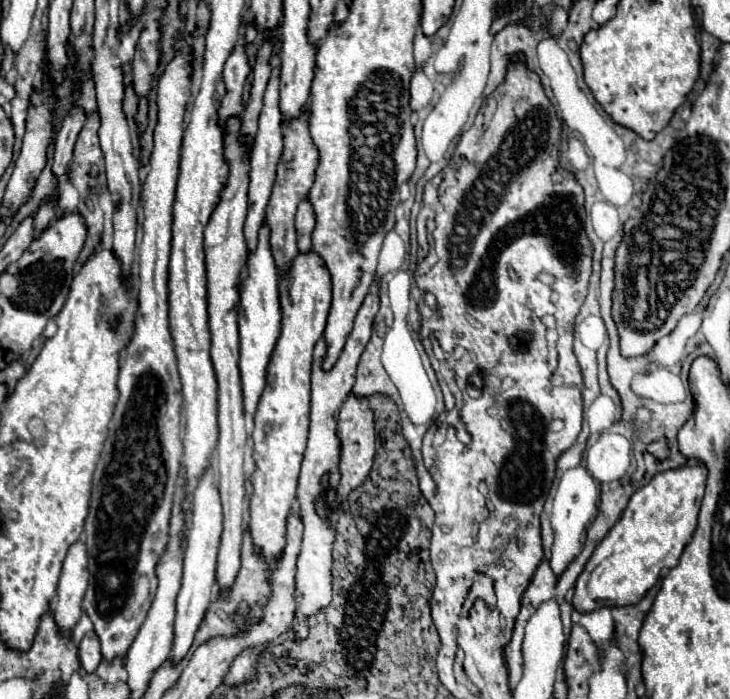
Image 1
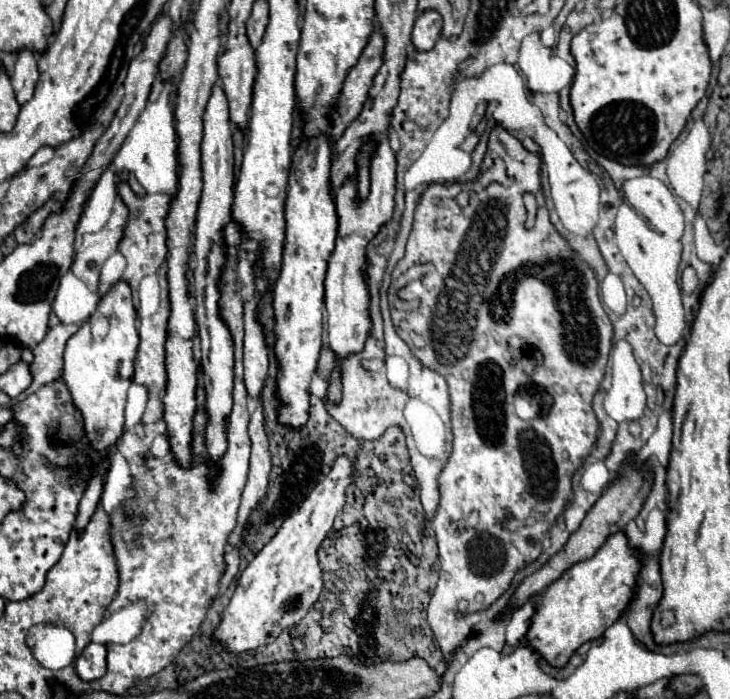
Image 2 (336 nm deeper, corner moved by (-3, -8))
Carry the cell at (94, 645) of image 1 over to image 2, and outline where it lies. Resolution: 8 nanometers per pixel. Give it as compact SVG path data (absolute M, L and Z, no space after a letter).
M98 643L86 645L86 649L76 659L76 673L82 681L100 679L106 673L106 647Z

